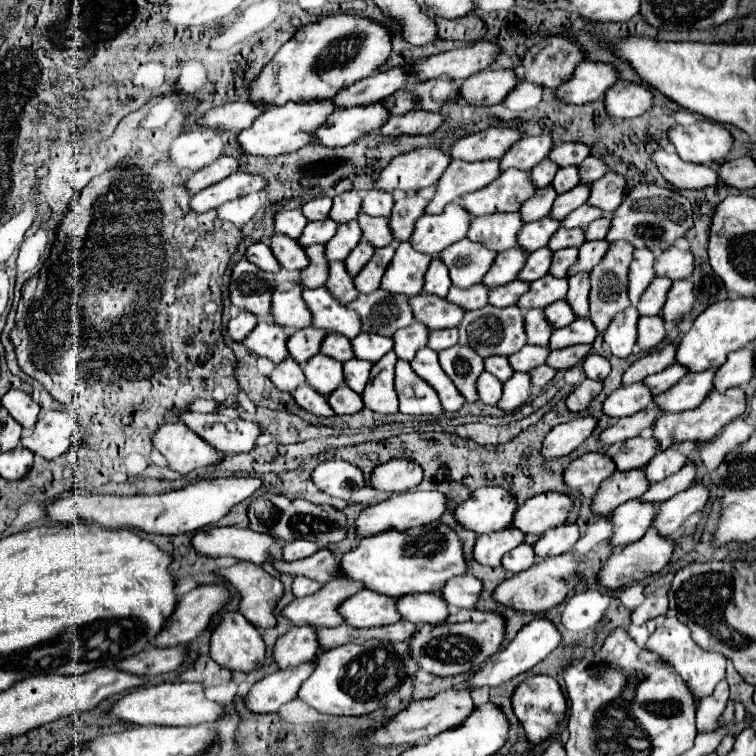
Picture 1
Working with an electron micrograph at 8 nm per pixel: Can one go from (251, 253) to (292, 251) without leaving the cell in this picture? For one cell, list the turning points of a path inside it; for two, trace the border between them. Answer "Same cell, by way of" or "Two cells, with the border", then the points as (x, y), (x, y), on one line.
Two cells, with the border (268, 242), (269, 247), (272, 249), (272, 252), (274, 253), (274, 256), (276, 257), (276, 260), (278, 260), (278, 262), (280, 263), (281, 267)

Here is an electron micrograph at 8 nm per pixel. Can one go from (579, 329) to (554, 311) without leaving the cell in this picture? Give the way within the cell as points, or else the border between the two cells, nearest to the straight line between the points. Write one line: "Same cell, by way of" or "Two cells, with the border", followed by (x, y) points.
Two cells, with the border (555, 329), (562, 329), (564, 326), (572, 324), (574, 320), (577, 320), (577, 317)

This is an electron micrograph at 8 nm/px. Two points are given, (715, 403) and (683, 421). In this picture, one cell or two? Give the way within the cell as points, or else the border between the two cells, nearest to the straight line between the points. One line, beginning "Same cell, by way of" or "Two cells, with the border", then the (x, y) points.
Same cell, by way of (699, 414)

